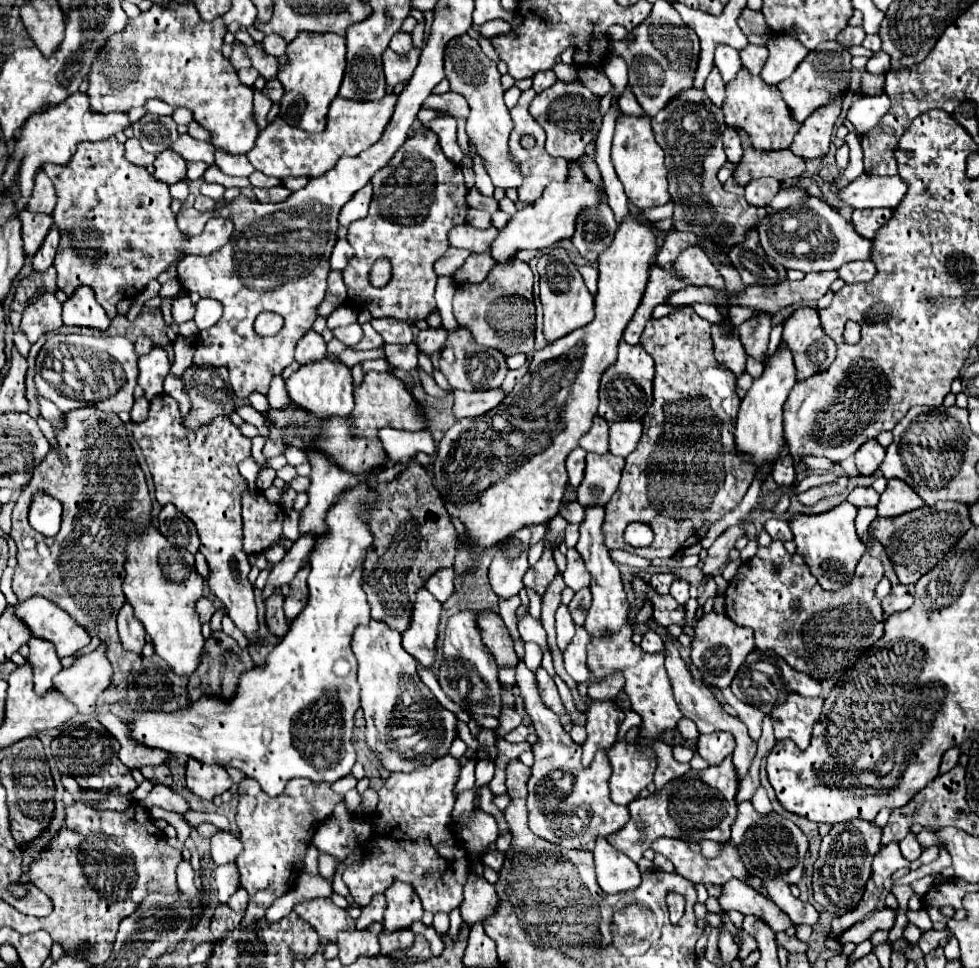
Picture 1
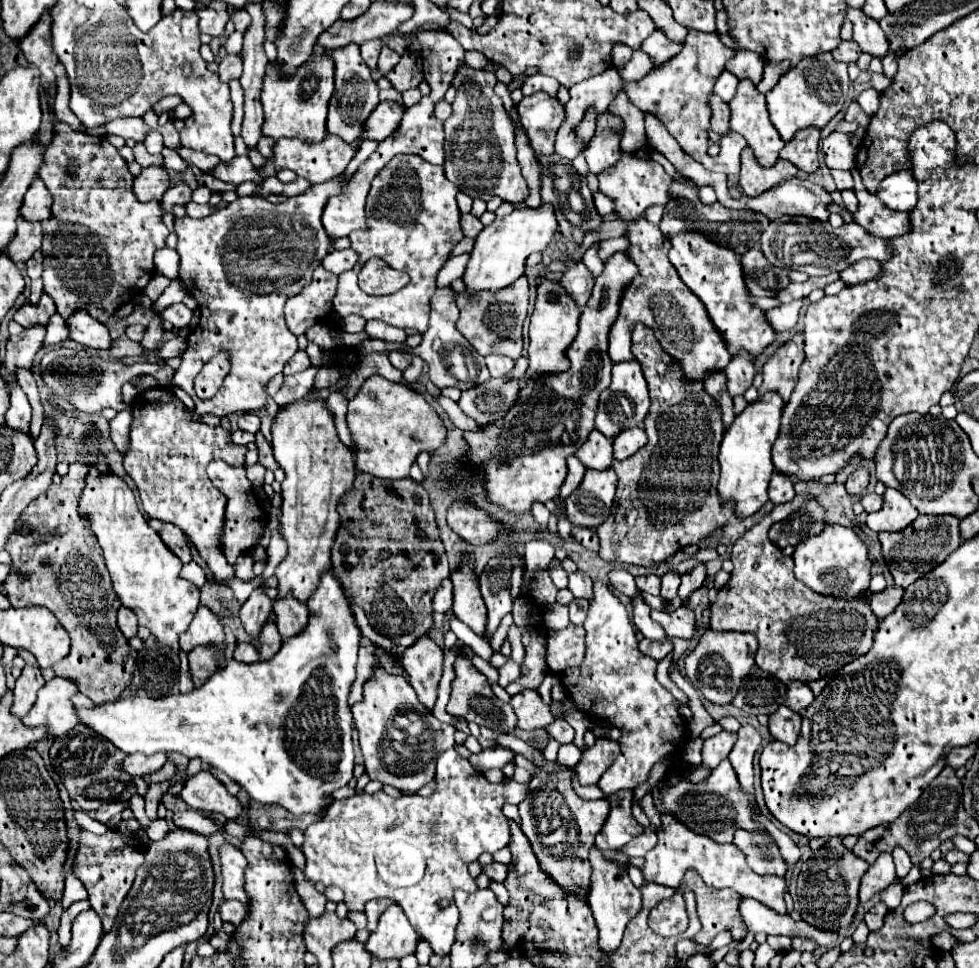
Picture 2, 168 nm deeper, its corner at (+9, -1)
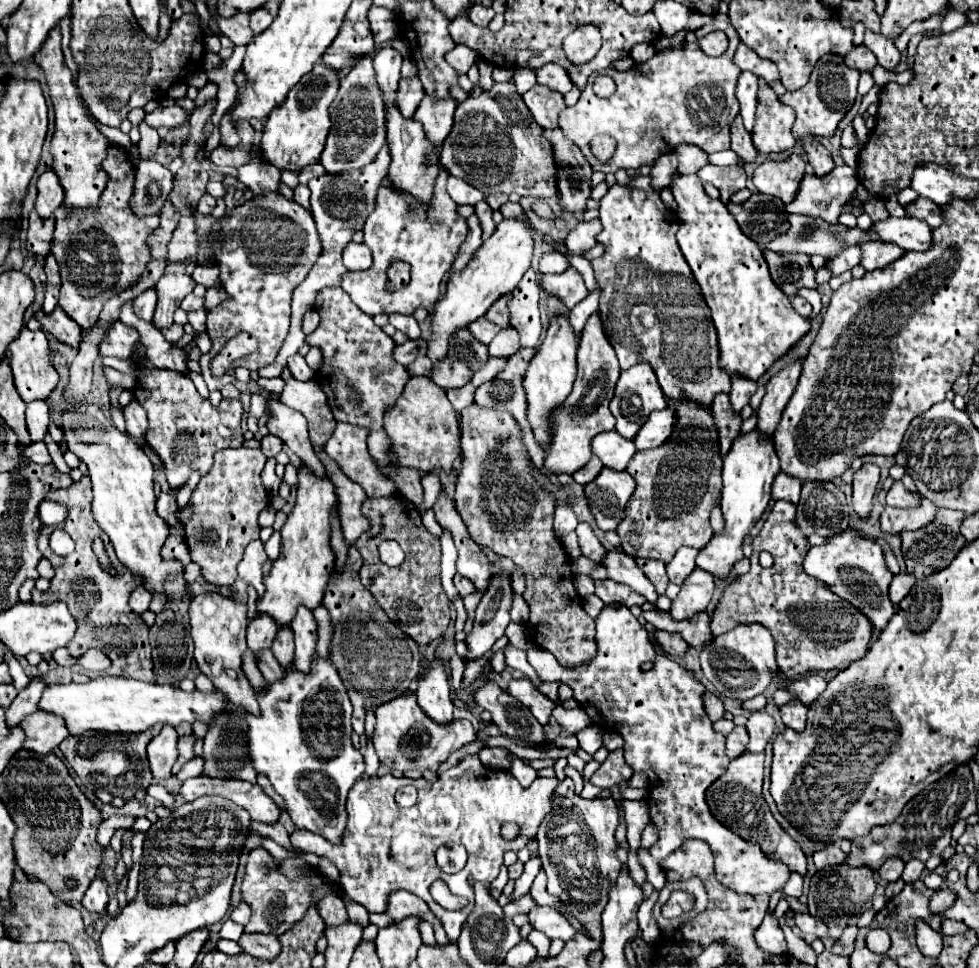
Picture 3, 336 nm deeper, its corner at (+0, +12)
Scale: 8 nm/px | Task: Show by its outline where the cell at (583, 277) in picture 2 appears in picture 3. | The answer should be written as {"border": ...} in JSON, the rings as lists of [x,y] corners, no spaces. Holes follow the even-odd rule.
{"border":[[[568,268],[562,274],[542,276],[540,286],[546,294],[560,298],[568,308],[574,308],[580,300],[584,300],[588,296],[584,280],[582,280],[580,272],[576,272],[574,268]]]}

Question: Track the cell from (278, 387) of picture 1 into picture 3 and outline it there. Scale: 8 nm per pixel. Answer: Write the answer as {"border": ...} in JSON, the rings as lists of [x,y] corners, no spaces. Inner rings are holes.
{"border":[[[272,434],[264,436],[264,454],[268,458],[276,456],[280,450],[282,450],[282,440],[278,440],[278,436],[272,436]]]}

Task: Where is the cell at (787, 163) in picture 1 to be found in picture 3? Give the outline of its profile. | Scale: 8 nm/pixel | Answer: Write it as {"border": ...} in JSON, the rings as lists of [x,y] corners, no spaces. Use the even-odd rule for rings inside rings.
{"border":[[[792,154],[786,162],[766,160],[754,172],[754,184],[762,194],[780,198],[784,204],[790,204],[800,188],[800,182],[806,174],[806,164],[800,156]]]}

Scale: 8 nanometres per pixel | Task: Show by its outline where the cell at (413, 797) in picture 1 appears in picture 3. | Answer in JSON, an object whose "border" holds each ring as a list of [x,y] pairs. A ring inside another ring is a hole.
{"border":[[[466,756],[458,766],[442,772],[438,776],[436,782],[428,782],[424,778],[420,780],[408,780],[408,778],[396,778],[392,774],[386,774],[382,778],[376,780],[358,780],[354,784],[354,788],[350,790],[348,796],[348,828],[346,828],[346,840],[342,840],[340,846],[334,844],[326,844],[326,840],[322,840],[322,836],[312,834],[312,832],[298,832],[294,830],[290,836],[290,842],[296,850],[302,852],[314,852],[318,856],[324,856],[328,860],[332,860],[336,864],[336,868],[340,870],[340,886],[344,890],[344,896],[352,902],[362,904],[368,912],[386,912],[388,906],[388,896],[396,890],[406,890],[412,892],[416,896],[420,896],[428,908],[442,920],[446,934],[450,938],[450,942],[456,942],[462,930],[462,924],[466,922],[468,914],[474,908],[474,892],[472,892],[472,880],[480,880],[480,882],[492,882],[502,866],[502,856],[504,852],[518,852],[522,850],[538,832],[538,826],[542,824],[544,816],[548,812],[552,812],[554,808],[554,790],[558,786],[558,778],[536,778],[534,784],[530,788],[522,788],[518,784],[518,780],[508,772],[508,770],[496,770],[496,768],[488,768],[480,762],[478,756]],[[404,784],[412,784],[418,790],[418,802],[412,808],[402,808],[396,804],[394,794],[400,786]],[[504,820],[512,820],[518,822],[522,832],[516,840],[508,842],[500,836],[500,826]],[[446,842],[460,842],[466,846],[468,850],[468,862],[466,866],[456,872],[456,874],[446,874],[436,866],[436,850],[440,846],[444,846]],[[434,880],[444,880],[450,890],[462,898],[468,900],[468,904],[462,910],[444,910],[442,906],[438,906],[432,896],[430,896],[430,884]]]}

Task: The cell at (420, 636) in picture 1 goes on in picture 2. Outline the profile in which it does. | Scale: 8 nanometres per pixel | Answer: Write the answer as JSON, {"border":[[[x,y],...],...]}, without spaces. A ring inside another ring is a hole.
{"border":[[[421,635],[415,645],[405,647],[403,667],[409,675],[411,687],[421,697],[421,703],[427,709],[433,709],[437,699],[437,685],[443,671],[441,647],[429,635]]]}

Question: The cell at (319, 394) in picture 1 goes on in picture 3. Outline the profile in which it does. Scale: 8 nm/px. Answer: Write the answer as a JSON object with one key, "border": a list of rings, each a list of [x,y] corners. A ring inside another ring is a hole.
{"border":[[[300,468],[298,472],[298,498],[292,514],[288,516],[282,532],[282,548],[274,560],[270,574],[264,578],[266,592],[256,602],[256,616],[268,614],[280,628],[290,626],[300,606],[314,610],[320,606],[324,588],[334,570],[334,552],[330,548],[330,508],[336,506],[336,492],[330,478],[316,478]]]}

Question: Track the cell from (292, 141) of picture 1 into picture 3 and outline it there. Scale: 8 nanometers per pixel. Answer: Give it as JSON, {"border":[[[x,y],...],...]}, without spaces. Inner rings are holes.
{"border":[[[414,76],[414,78],[402,78],[400,80],[400,88],[398,88],[398,108],[402,112],[402,116],[414,116],[418,104],[424,98],[424,88],[422,82]]]}

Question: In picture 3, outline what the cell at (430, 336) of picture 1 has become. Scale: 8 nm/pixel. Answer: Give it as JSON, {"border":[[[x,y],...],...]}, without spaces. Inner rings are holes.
{"border":[[[424,356],[414,360],[414,364],[406,366],[406,370],[410,372],[410,376],[430,376],[432,368],[430,368],[430,360],[426,360]]]}

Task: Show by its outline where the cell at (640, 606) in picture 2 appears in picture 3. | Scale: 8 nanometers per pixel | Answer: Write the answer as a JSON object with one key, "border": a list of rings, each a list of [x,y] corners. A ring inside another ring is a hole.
{"border":[[[610,548],[602,560],[602,564],[606,566],[608,578],[614,582],[622,582],[628,584],[634,592],[646,596],[646,600],[650,604],[656,602],[658,594],[654,592],[654,586],[650,584],[650,580],[646,580],[646,576],[642,576],[642,570],[636,566],[634,558],[626,556],[624,552],[618,552],[614,548]]]}

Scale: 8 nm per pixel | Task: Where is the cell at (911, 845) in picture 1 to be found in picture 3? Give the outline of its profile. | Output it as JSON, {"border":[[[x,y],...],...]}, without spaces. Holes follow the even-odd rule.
{"border":[[[910,860],[910,864],[906,864],[906,868],[904,868],[902,880],[904,880],[906,884],[912,884],[912,882],[916,882],[916,880],[920,878],[922,870],[924,870],[924,864],[922,864],[922,862],[918,862],[918,860]]]}

